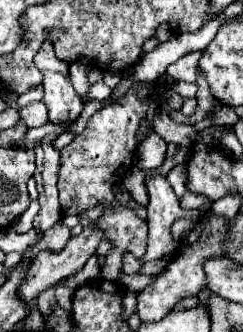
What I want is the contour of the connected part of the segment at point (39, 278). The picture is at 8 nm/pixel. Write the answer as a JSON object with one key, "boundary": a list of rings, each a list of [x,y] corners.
{"boundary":[[[89,225],[83,229],[83,233],[79,237],[71,237],[67,247],[61,253],[41,251],[33,259],[29,275],[25,277],[25,283],[21,285],[21,297],[29,305],[33,305],[35,297],[41,291],[75,275],[85,265],[85,261],[95,253],[101,239],[103,239],[101,231],[97,231],[97,227],[93,227],[93,225]]]}

